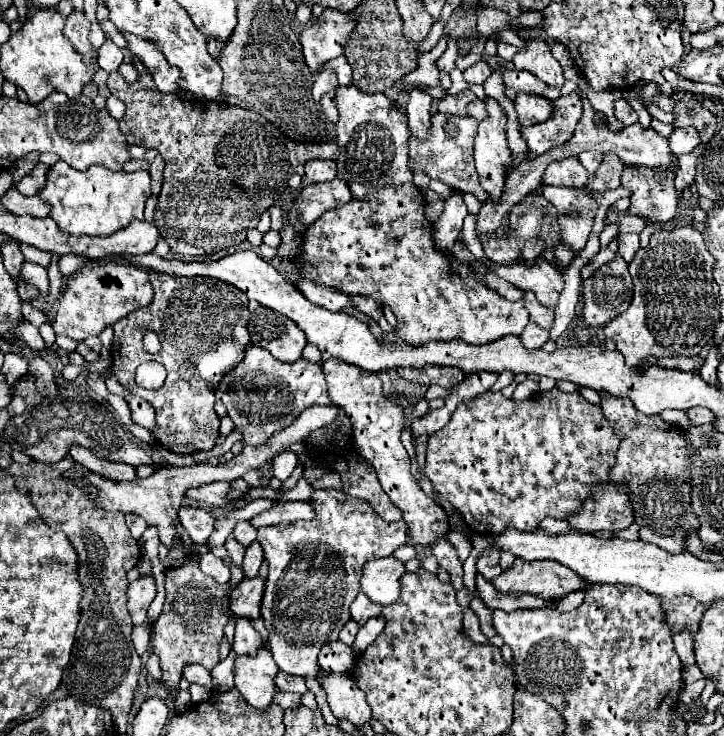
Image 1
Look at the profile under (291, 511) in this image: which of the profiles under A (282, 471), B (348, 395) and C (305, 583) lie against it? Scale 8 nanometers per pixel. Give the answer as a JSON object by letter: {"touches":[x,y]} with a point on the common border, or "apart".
{"A":"apart","B":"apart","C":{"touches":[294,521]}}

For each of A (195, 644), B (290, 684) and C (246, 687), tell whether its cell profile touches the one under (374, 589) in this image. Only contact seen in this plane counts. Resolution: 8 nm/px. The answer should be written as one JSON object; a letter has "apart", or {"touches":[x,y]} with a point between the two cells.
{"A":"apart","B":"apart","C":"apart"}

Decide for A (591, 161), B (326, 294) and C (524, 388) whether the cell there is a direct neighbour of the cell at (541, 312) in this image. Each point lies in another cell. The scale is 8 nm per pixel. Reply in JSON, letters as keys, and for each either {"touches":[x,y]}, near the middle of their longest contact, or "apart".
{"A":"apart","B":"apart","C":"apart"}

